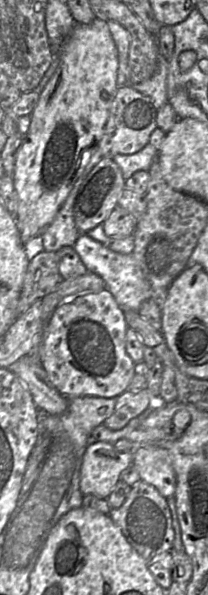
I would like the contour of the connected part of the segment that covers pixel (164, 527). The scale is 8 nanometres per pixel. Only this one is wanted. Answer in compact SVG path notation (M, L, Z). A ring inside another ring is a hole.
M141 479L132 486L126 500L119 508L111 509L108 516L121 529L134 549L149 563L161 553L173 548L175 532L167 498L152 485Z

